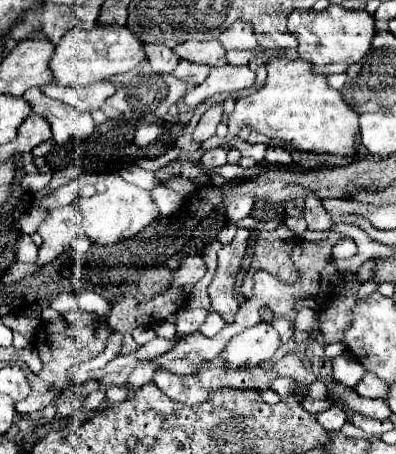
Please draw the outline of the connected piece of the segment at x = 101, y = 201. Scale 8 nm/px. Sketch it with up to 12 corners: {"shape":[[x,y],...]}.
{"shape":[[110,174],[78,198],[96,244],[132,238],[160,216],[152,194]]}

